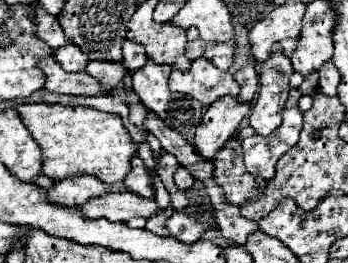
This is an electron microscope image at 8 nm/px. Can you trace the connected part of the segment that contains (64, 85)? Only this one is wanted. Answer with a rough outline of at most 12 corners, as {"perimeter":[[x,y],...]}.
{"perimeter":[[54,57],[38,67],[44,89],[64,95],[108,95],[88,73],[66,73]]}

